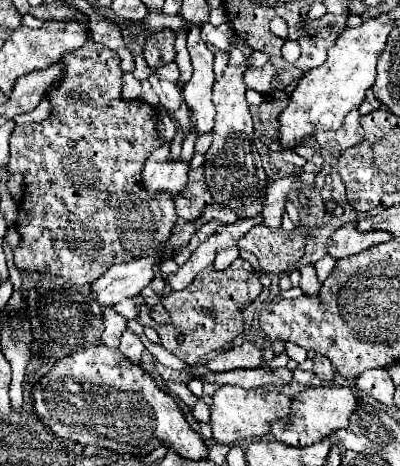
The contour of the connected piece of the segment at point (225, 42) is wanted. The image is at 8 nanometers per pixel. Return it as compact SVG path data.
M207 22L201 26L201 38L205 38L207 44L213 44L219 50L229 50L229 38L231 36L233 36L231 22L225 22L221 26L213 26Z

